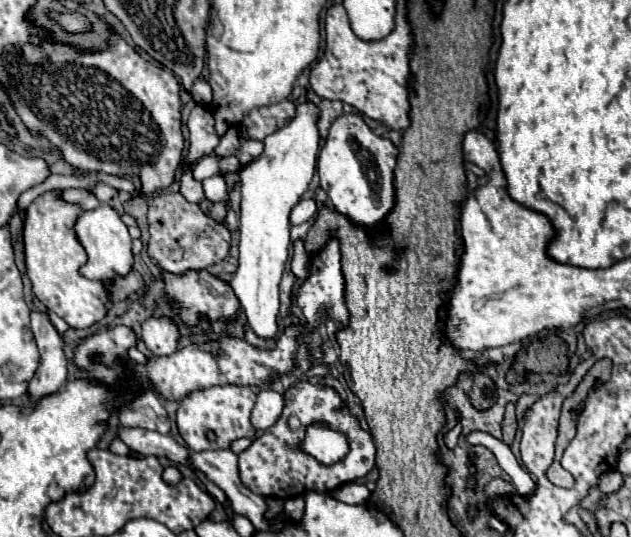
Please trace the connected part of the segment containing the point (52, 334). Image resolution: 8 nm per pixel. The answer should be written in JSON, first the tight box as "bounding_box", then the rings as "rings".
{"bounding_box":[29,313,67,403],"rings":[[[31,313],[31,329],[41,353],[41,363],[35,377],[29,381],[29,403],[57,393],[67,383],[67,359],[61,349],[61,337],[45,313]]]}

